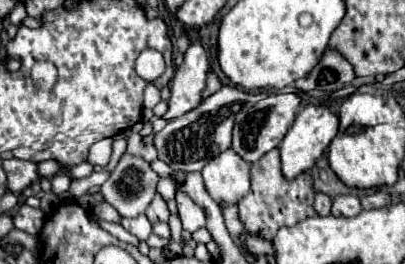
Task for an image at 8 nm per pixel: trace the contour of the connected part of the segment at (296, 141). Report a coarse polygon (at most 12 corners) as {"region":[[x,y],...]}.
{"region":[[307,105],[279,145],[285,179],[311,171],[337,135],[325,105]]}

